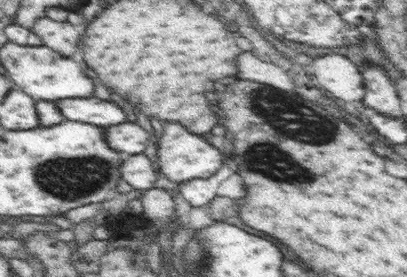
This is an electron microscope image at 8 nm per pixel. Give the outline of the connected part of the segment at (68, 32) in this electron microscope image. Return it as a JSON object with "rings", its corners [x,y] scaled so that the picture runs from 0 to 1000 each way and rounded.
{"rings":[[[101,58],[101,65],[86,72],[74,105],[96,130],[101,159],[162,206],[184,195],[194,181],[194,137],[199,137],[199,123],[167,76],[140,79],[115,58]]]}

